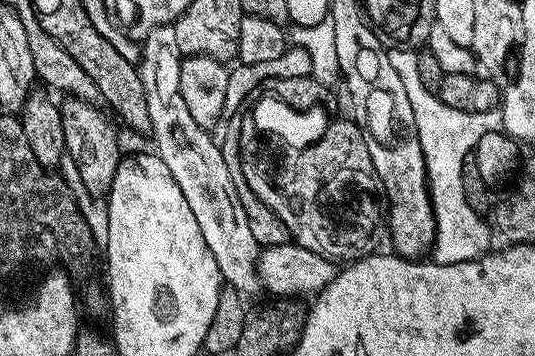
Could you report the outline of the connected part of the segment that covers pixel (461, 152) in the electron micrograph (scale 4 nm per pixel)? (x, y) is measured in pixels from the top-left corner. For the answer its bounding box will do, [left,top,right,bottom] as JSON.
[387,48,501,264]

